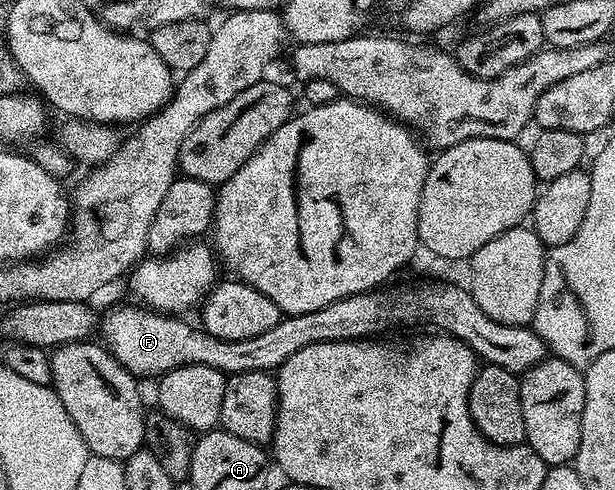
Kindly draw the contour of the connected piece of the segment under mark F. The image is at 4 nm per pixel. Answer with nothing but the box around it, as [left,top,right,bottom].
[100,283,548,377]

